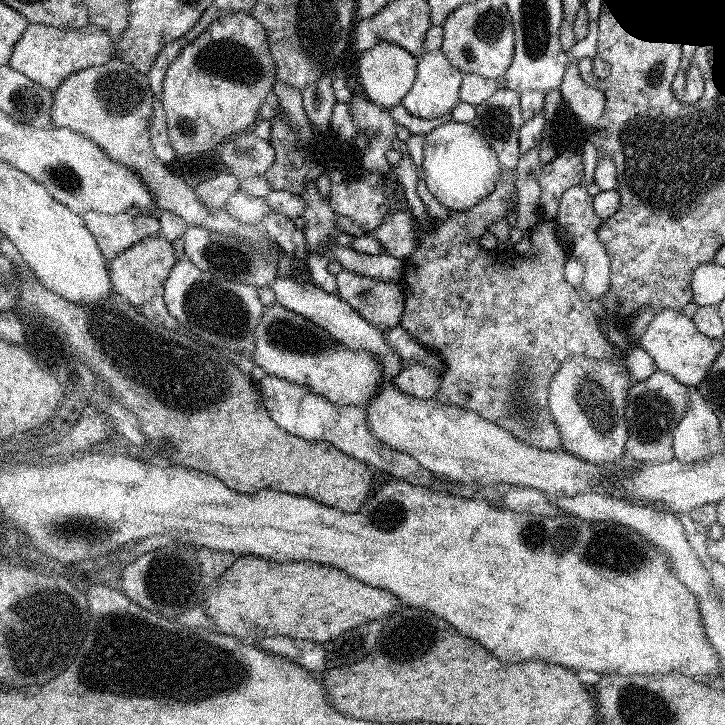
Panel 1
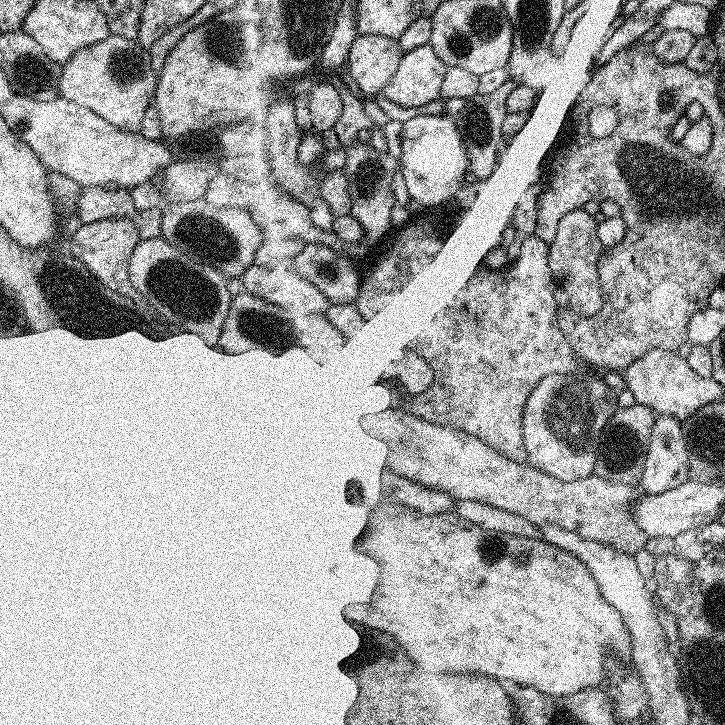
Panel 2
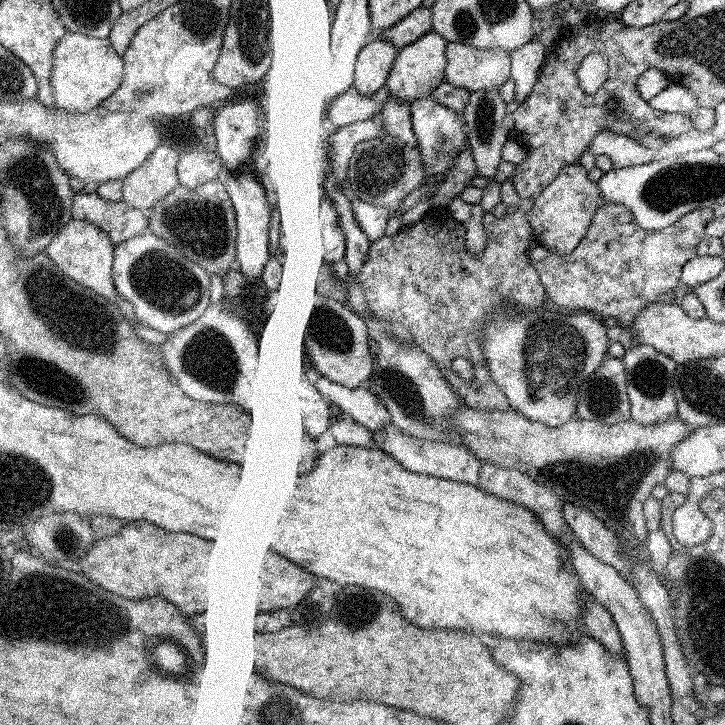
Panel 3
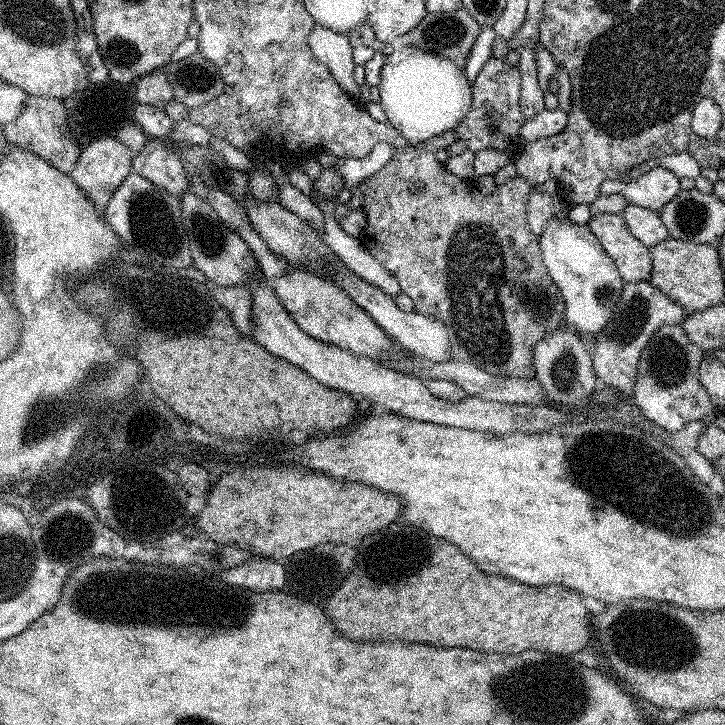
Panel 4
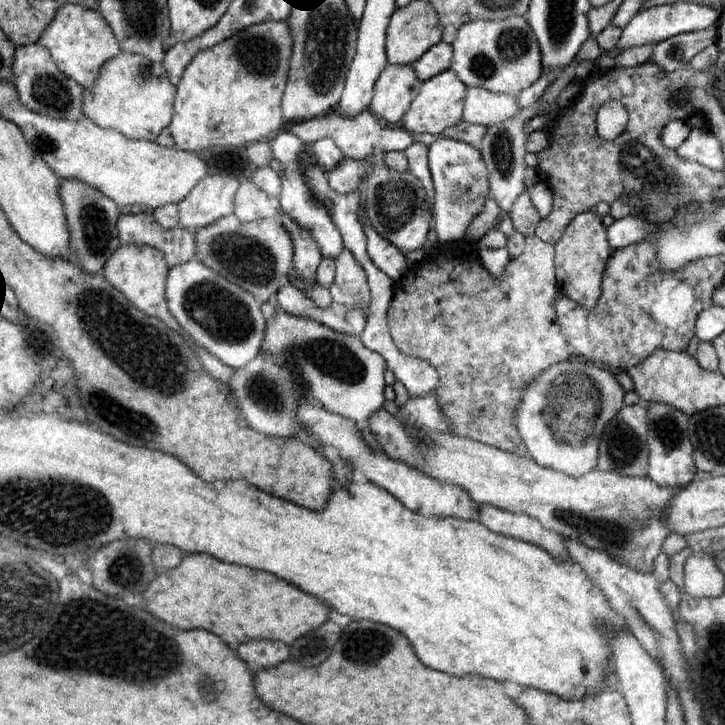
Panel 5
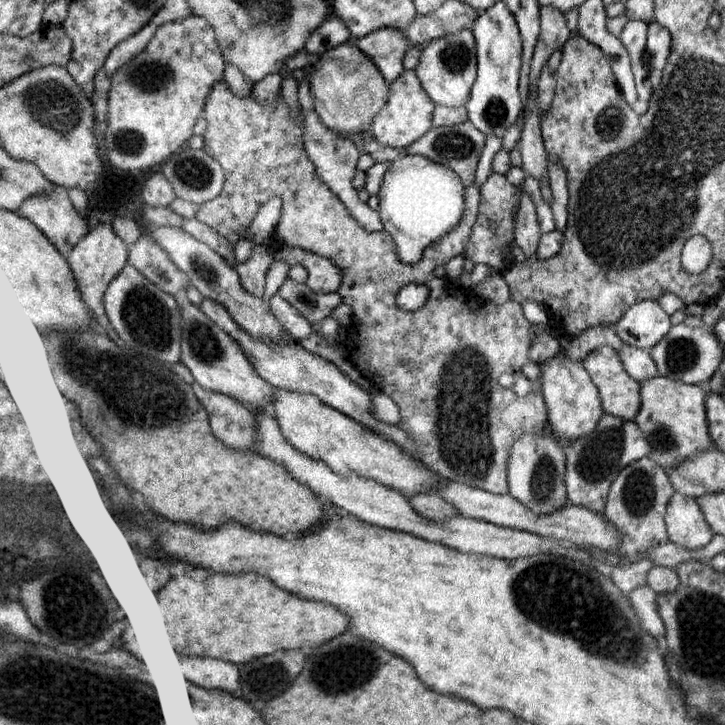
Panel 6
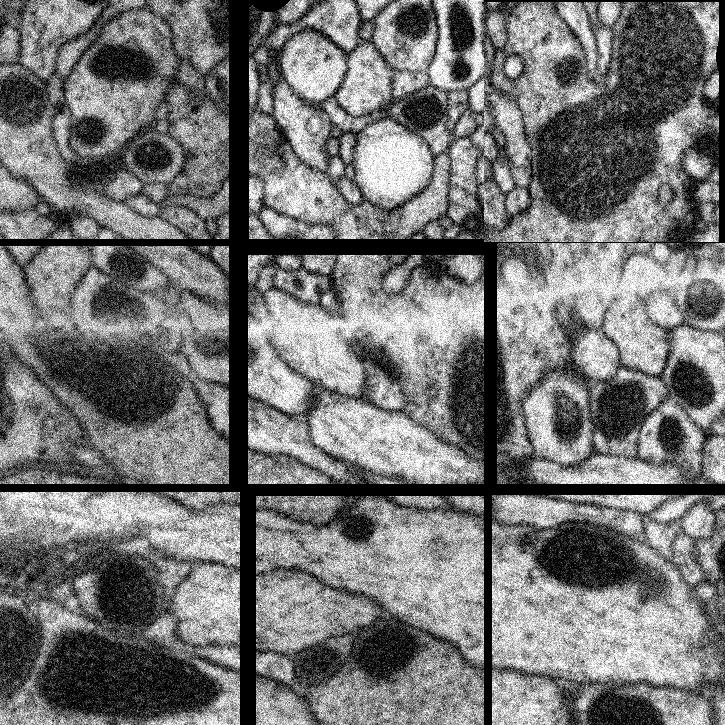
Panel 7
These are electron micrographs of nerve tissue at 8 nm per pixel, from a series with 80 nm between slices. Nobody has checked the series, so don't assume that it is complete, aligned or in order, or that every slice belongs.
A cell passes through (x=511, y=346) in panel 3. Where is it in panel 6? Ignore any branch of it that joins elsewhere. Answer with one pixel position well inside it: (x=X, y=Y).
(x=537, y=469)

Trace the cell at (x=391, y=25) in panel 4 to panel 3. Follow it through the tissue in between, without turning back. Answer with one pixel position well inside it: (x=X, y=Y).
(x=421, y=69)

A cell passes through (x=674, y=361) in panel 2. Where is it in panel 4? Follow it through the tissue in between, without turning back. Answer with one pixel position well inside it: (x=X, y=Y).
(x=635, y=262)

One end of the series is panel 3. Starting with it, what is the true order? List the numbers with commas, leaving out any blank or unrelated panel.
3, 5, 2, 1, 7, 6, 4

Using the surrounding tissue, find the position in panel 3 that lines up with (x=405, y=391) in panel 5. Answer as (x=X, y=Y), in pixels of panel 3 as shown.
(x=391, y=355)

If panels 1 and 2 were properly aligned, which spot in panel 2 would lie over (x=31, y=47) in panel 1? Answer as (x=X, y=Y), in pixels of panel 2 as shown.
(x=40, y=13)

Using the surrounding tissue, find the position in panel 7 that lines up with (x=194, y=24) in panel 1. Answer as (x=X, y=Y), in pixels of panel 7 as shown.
(x=95, y=27)

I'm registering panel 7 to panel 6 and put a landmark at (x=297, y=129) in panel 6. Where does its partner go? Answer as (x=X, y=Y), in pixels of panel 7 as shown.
(x=272, y=105)

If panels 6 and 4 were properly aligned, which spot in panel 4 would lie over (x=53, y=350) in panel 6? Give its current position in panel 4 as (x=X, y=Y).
(x=62, y=270)

